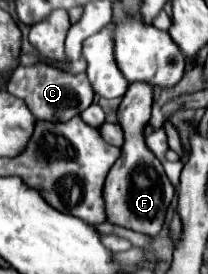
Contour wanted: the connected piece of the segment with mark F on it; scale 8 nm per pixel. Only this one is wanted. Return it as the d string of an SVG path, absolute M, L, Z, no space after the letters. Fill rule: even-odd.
M146 82L130 84L118 108L118 122L124 130L122 154L108 172L104 184L104 200L108 222L154 236L162 228L164 214L174 196L174 186L170 184L160 160L146 146L144 128L150 120L150 110L152 110L152 86Z

